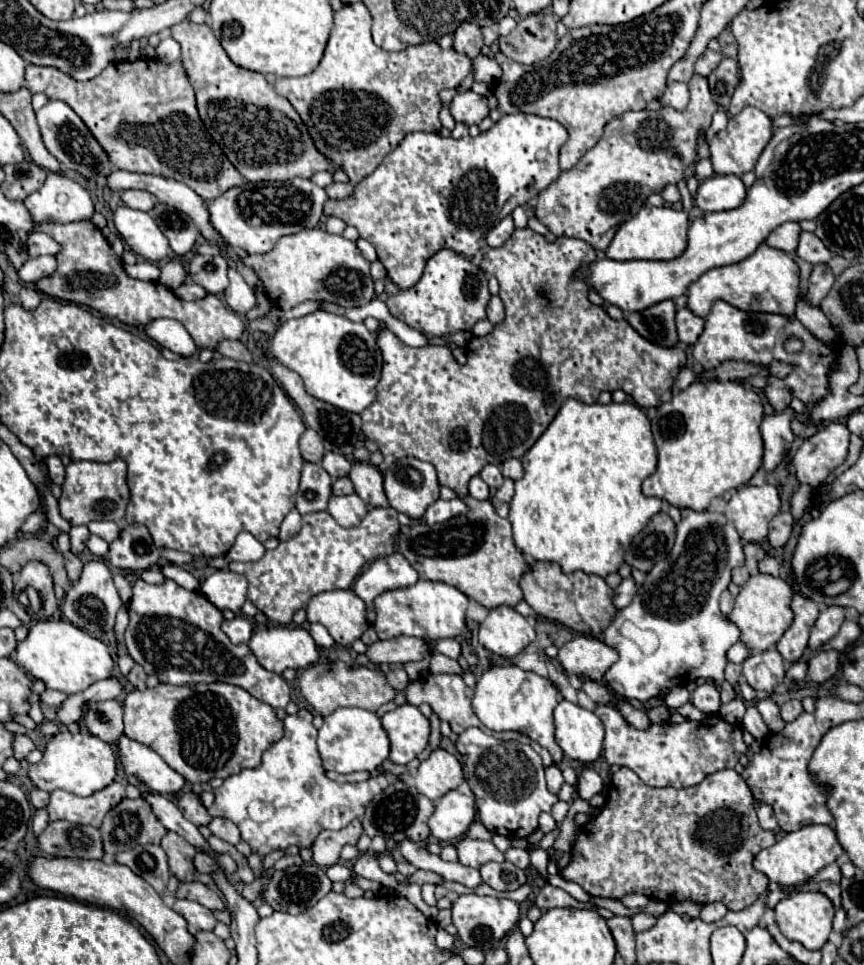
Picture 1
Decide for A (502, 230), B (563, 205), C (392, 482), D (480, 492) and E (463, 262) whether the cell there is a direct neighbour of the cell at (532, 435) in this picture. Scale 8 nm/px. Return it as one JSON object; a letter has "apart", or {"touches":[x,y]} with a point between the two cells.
{"A":{"touches":[504,243]},"B":{"touches":[578,238]},"C":{"touches":[420,460]},"D":{"touches":[468,482]},"E":{"touches":[483,270]}}

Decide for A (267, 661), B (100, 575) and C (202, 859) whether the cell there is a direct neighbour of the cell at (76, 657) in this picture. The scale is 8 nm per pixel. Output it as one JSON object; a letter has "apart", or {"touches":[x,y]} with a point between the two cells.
{"A":"apart","B":{"touches":[82,628]},"C":"apart"}

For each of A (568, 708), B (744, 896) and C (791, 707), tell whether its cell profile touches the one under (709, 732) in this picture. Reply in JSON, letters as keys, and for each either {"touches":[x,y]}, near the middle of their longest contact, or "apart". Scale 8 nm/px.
{"A":{"touches":[603,731]},"B":{"touches":[672,786]},"C":"apart"}

